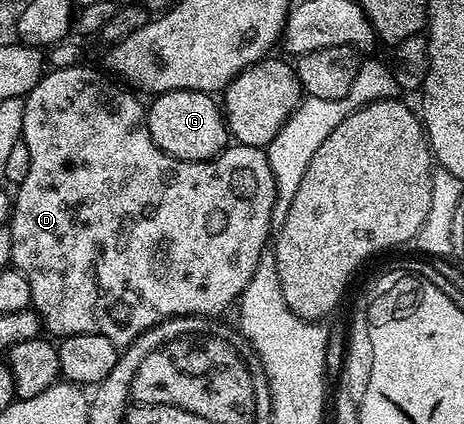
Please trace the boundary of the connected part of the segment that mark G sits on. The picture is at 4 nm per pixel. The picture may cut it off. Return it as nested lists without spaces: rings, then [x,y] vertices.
[[[167,91],[154,96],[147,107],[147,128],[165,153],[190,163],[214,159],[228,146],[229,132],[220,104],[206,91]]]

